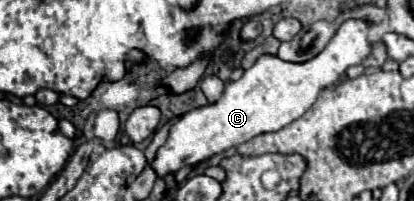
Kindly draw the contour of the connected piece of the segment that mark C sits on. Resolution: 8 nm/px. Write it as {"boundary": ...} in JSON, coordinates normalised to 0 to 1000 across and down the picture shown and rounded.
{"boundary":[[[874,90],[826,109],[787,239],[758,279],[758,299],[739,299],[739,318],[700,318],[657,269],[628,279],[580,398],[546,418],[541,468],[522,517],[498,517],[435,577],[435,597],[411,637],[401,716],[382,736],[367,836],[382,856],[382,876],[401,876],[435,846],[444,816],[478,826],[623,667],[671,657],[676,637],[696,627],[744,557],[783,438],[821,408],[845,328],[874,318],[874,299],[899,259],[899,219],[884,189],[894,129],[899,119]]]}

